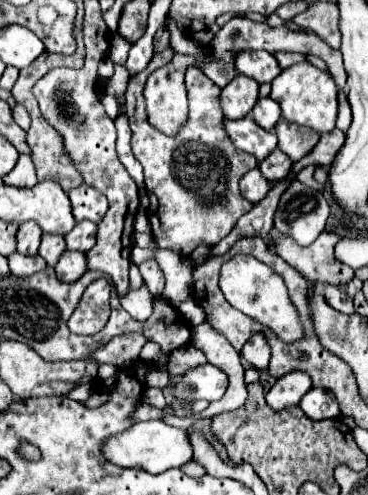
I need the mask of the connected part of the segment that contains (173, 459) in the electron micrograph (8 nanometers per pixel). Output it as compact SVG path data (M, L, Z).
M164 420L138 422L130 430L124 430L122 434L108 438L102 450L104 456L120 468L140 468L150 474L160 474L168 468L180 468L192 460L192 444L188 432L166 424Z

